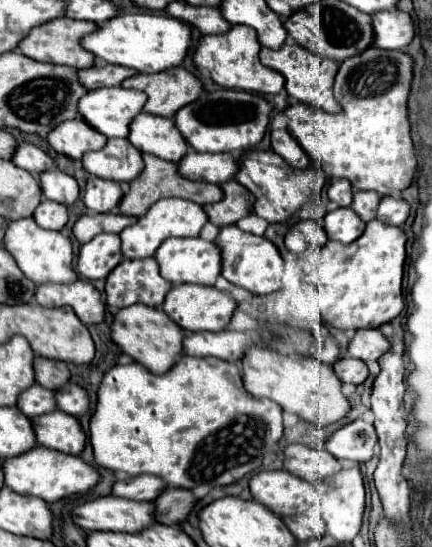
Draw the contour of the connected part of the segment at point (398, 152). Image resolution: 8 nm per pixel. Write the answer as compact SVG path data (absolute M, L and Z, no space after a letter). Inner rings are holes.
M378 47L366 49L358 57L350 57L340 63L340 69L334 79L334 97L340 103L342 111L336 115L324 113L322 109L310 107L306 103L290 103L284 111L288 117L288 131L308 153L312 165L322 169L328 179L348 179L354 191L376 191L382 197L392 195L394 191L404 191L414 177L416 155L410 139L408 123L408 93L412 81L412 59L404 51L386 51Z

